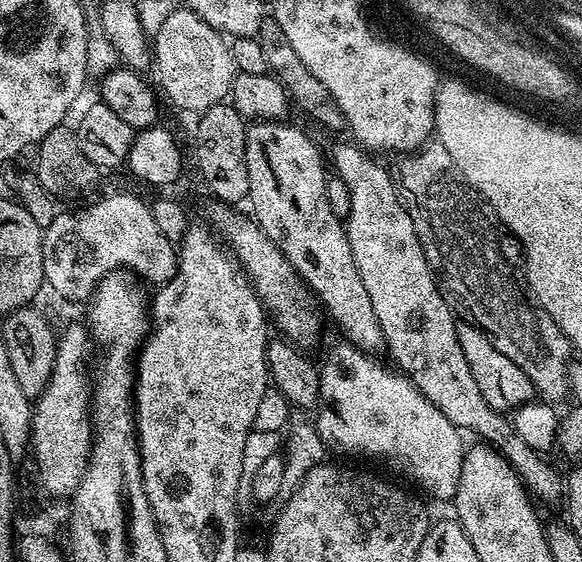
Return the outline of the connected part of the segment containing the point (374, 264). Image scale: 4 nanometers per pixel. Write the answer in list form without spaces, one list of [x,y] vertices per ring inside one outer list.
[[[348,142],[333,144],[332,166],[336,169],[333,170],[335,177],[341,178],[350,192],[350,212],[346,219],[350,252],[354,252],[354,264],[358,264],[358,276],[362,276],[362,284],[366,284],[370,304],[374,304],[374,316],[378,316],[384,333],[387,353],[392,353],[397,362],[393,363],[407,374],[430,404],[444,413],[457,431],[469,430],[480,437],[477,439],[499,450],[531,491],[536,492],[537,499],[556,502],[560,498],[561,501],[566,494],[565,475],[559,474],[541,451],[530,448],[530,444],[518,436],[507,413],[492,410],[490,404],[482,400],[470,364],[466,364],[462,344],[458,344],[457,315],[422,252],[418,232],[414,232],[414,220],[410,220],[400,201],[393,175],[389,171],[387,174],[375,162],[377,159],[359,145]]]

